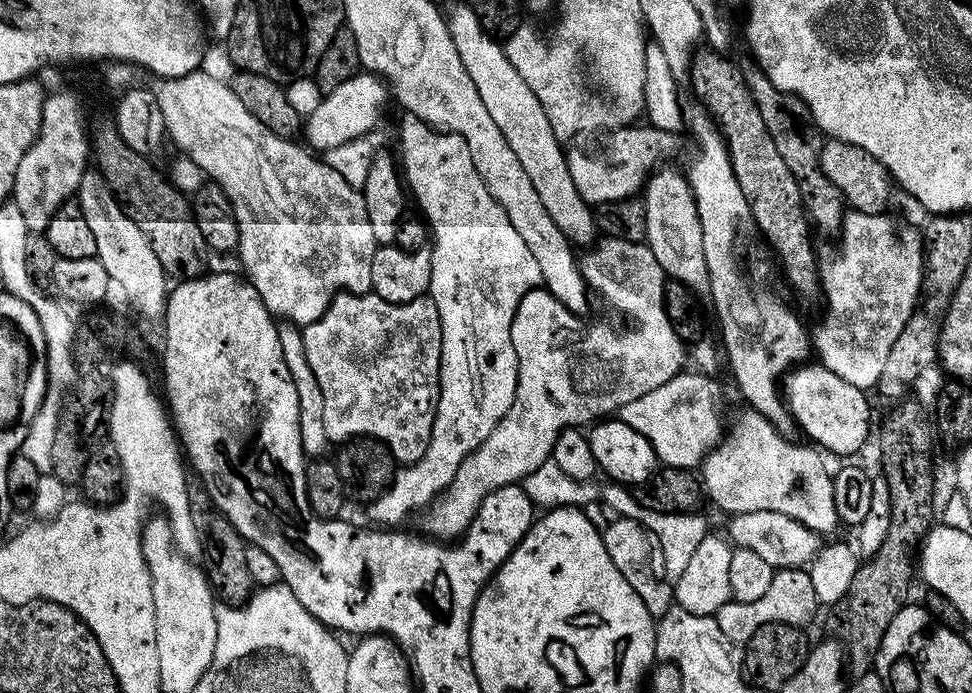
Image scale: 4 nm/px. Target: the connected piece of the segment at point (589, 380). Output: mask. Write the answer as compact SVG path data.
M604 238L585 252L588 253L582 256L579 266L589 289L596 291L597 288L610 303L616 304L618 311L625 312L636 323L636 329L633 332L619 332L608 324L587 324L584 318L562 306L562 302L558 302L558 298L551 296L543 286L525 294L522 302L518 302L518 310L510 326L510 342L516 355L514 402L494 426L492 433L469 456L464 457L462 466L458 466L443 495L423 513L423 531L429 537L459 537L476 517L480 503L491 492L507 484L520 484L531 472L538 470L538 466L549 463L554 442L565 428L588 426L597 418L619 413L626 402L634 402L634 398L642 398L642 394L650 394L650 390L658 390L658 386L669 384L685 367L686 345L678 338L678 334L674 334L670 318L666 318L666 277L647 243L635 244Z

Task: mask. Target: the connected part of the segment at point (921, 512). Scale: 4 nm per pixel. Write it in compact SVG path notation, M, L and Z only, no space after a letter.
M900 402L895 405L896 408L888 417L884 420L884 425L880 428L880 464L884 469L882 469L882 475L886 486L890 486L890 530L888 531L888 537L886 542L882 542L882 546L878 551L876 551L875 556L871 557L867 562L868 564L861 563L857 567L854 578L850 582L848 587L848 593L844 596L844 599L839 600L838 603L831 605L830 611L832 612L828 616L828 628L833 637L839 640L845 653L846 653L846 664L849 669L853 668L853 673L859 674L862 672L869 671L873 667L874 661L876 659L876 652L880 649L880 643L882 638L886 634L886 630L890 626L890 622L899 614L901 608L905 607L906 600L904 600L904 595L908 592L908 587L912 584L912 576L914 580L914 546L919 545L923 541L924 537L928 535L928 529L932 527L934 523L934 517L932 517L932 436L934 440L934 428L930 423L930 416L923 412L916 404L906 404L907 402Z

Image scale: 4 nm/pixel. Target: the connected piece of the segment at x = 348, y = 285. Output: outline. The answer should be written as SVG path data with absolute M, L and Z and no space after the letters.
M197 70L173 80L161 79L157 83L160 85L155 85L154 88L156 101L162 110L167 139L173 140L181 148L179 151L192 159L200 167L203 175L228 195L228 201L234 210L234 218L238 222L238 234L240 235L238 257L240 256L241 262L244 263L243 275L248 283L254 286L254 290L258 290L258 294L264 300L264 305L268 307L269 312L281 321L303 326L317 320L326 311L328 304L338 292L371 293L371 259L374 258L378 245L374 238L374 229L370 227L370 218L366 218L366 202L363 191L350 186L350 182L346 182L346 178L342 178L342 174L338 174L338 170L330 170L330 166L325 164L319 155L313 154L307 147L299 148L295 144L297 142L295 139L275 136L266 126L262 126L262 122L258 122L258 118L254 118L254 114L250 114L250 110L246 110L246 106L242 106L242 102L238 102L238 94L234 94L231 83L224 81L223 84L218 77L211 76L210 73L204 71Z

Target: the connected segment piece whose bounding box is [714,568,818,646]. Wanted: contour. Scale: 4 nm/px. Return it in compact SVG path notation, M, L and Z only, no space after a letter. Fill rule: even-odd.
M781 568L773 571L772 581L766 589L766 594L755 602L738 602L729 600L726 606L722 606L714 614L718 622L718 630L726 634L726 638L733 645L747 645L754 630L758 630L767 624L789 624L792 628L803 629L816 616L818 601L814 594L814 582L811 571L804 568Z

